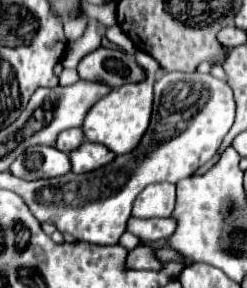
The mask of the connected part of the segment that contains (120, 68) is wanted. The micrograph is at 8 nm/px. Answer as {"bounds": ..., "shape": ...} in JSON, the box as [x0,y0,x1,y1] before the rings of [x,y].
{"bounds":[77,48,145,88],"shape":[[[115,48],[93,50],[79,62],[77,72],[81,80],[103,82],[105,86],[111,86],[111,88],[137,84],[145,78],[143,68],[133,60],[133,56]]]}

